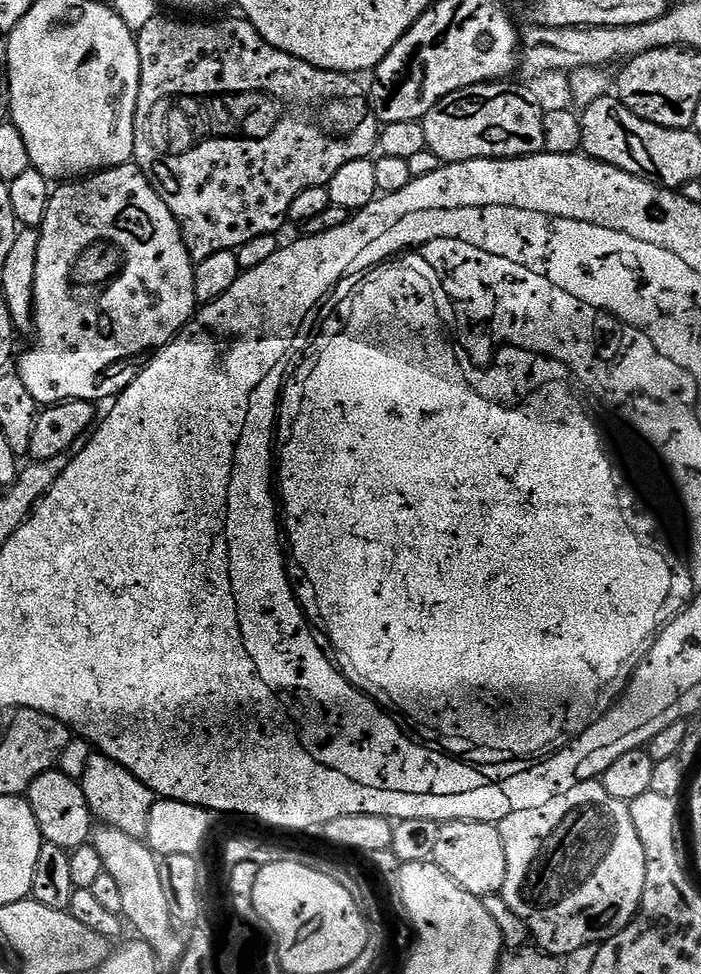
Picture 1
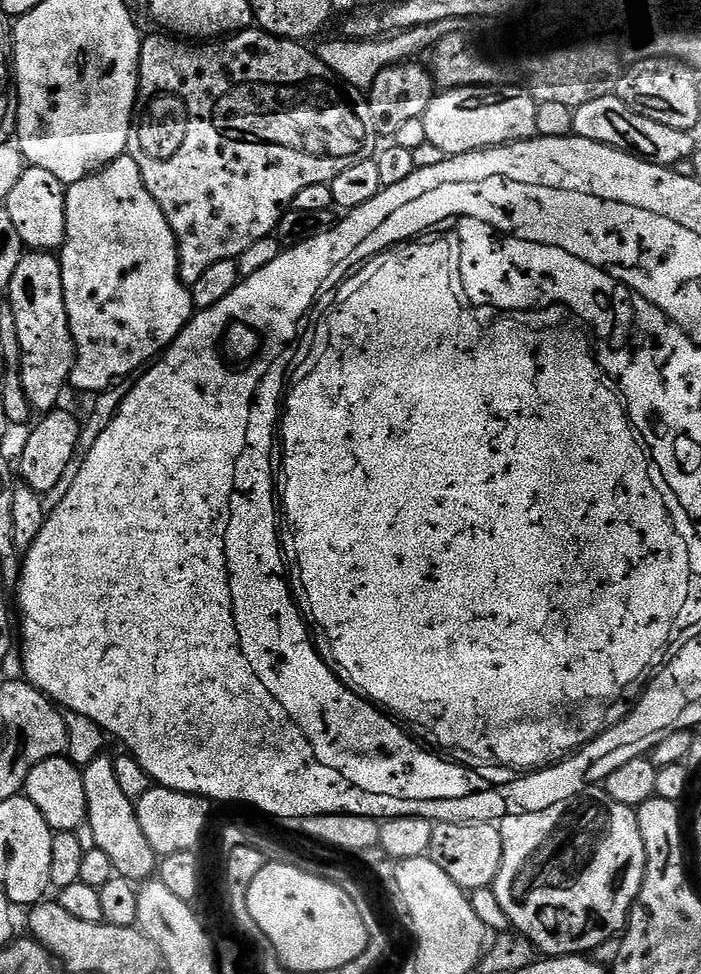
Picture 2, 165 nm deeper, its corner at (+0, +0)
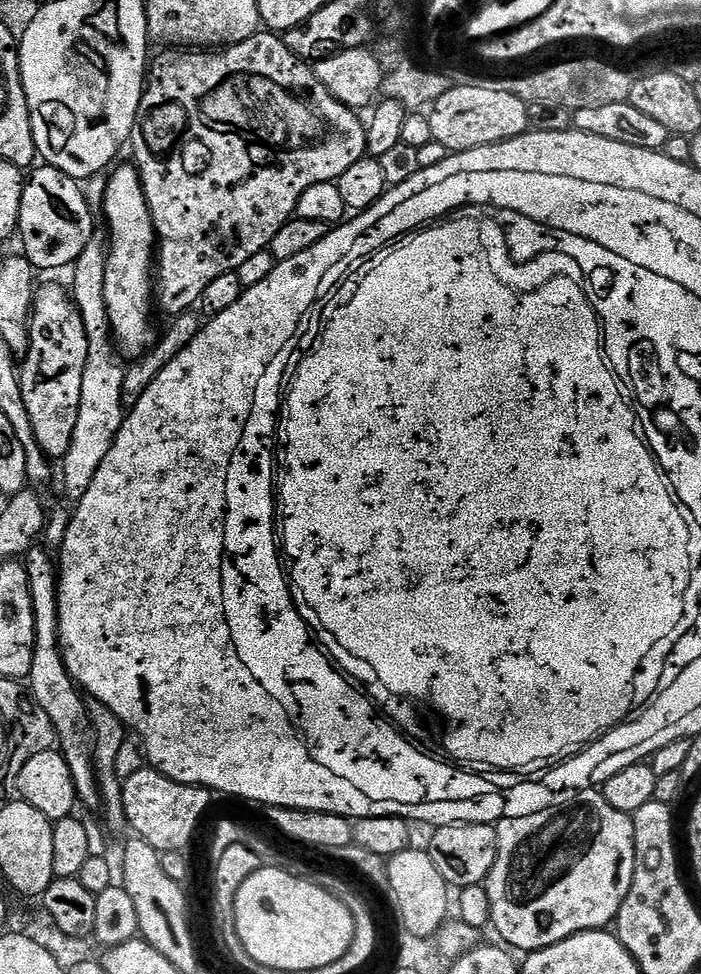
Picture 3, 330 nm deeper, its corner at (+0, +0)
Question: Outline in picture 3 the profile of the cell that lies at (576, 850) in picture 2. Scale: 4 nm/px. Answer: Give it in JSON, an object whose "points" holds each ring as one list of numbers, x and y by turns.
{"points":[[589,790,587,792,580,792,575,800,562,805,561,808,542,810,538,814,530,814,526,818,506,818,505,820,498,821,494,827,498,834,498,858,490,870,486,887,488,897,492,903,492,924,494,928,500,931,500,936,505,940,505,942,503,941,505,945,513,944,513,946,508,946,511,946,513,949,521,948,521,953,524,954,537,952,543,948,554,946,571,936,577,936,580,932,594,932,607,929,615,921,616,917,619,916,620,908,623,907,632,889,634,874,636,873,636,839,634,838,634,826,632,825,631,815,622,810,614,810,614,806,610,806,610,802,606,802,603,791]]}

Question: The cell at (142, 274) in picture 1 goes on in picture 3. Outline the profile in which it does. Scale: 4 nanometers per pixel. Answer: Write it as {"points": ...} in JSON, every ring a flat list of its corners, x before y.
{"points":[[128,162,124,164,120,169,117,167,115,171,111,173,112,177,107,177,104,186,104,203,102,205,102,213,108,219,108,236,106,235,106,259,104,270,104,297,106,298,106,310,108,311,108,317,110,318,110,326,112,327,112,334,115,343,118,345,118,351,121,357,135,358,138,356,145,356,148,349,156,343,158,339,158,331,152,325,152,308,154,312,154,249,157,247,158,241,156,239,156,227,152,221,152,215,148,209,148,203,146,202,146,194,144,193,144,187,140,181,140,170,136,167,135,163]]}

